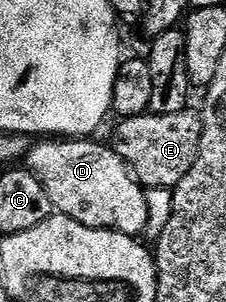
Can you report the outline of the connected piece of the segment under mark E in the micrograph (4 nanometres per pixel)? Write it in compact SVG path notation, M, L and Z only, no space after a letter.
M187 109L167 115L147 113L122 119L119 124L114 131L112 149L133 171L135 179L143 187L173 189L180 181L184 181L184 177L188 177L188 173L192 173L192 167L196 165L200 153L202 137L202 117L197 110Z

